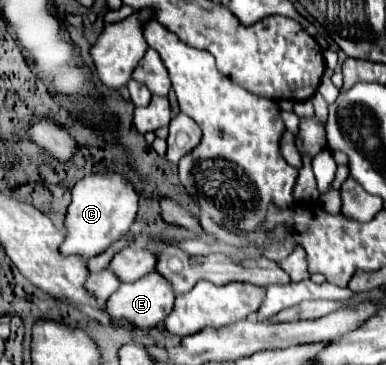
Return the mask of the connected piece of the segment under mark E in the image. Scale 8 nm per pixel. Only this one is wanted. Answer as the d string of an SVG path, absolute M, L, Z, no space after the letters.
M149 272L145 278L133 282L133 284L121 284L115 294L107 300L103 312L117 320L127 320L135 330L151 330L155 328L173 308L173 290L171 284L159 276L157 272Z

